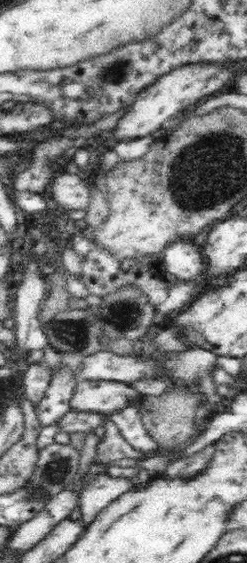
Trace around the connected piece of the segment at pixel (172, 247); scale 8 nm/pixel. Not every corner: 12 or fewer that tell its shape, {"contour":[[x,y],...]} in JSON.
{"contour":[[199,241],[170,242],[158,259],[179,280],[204,268]]}

